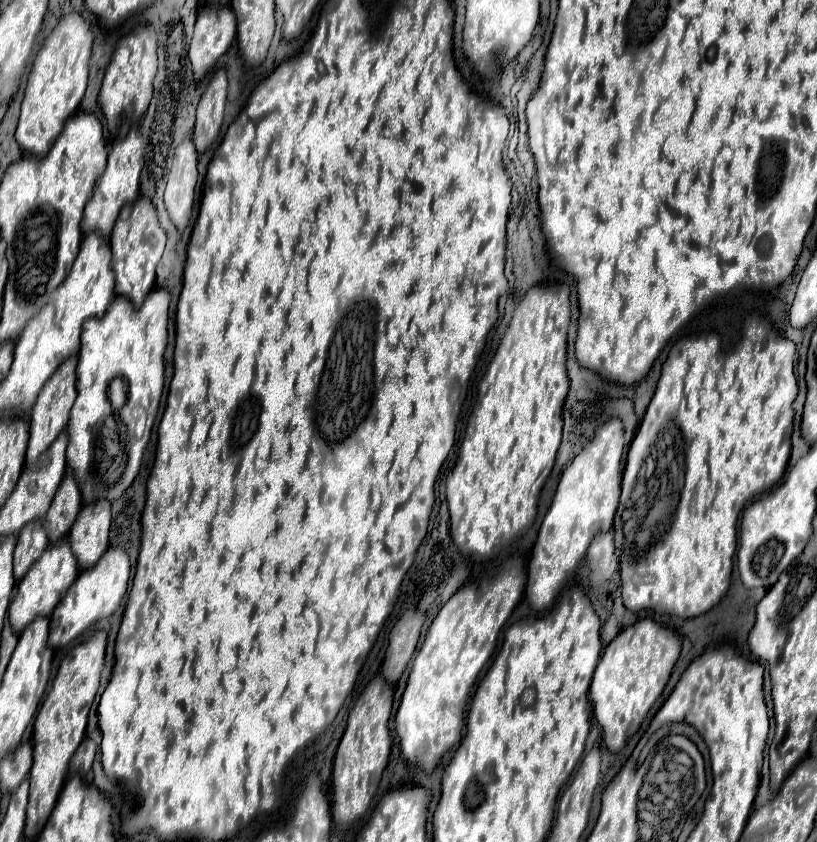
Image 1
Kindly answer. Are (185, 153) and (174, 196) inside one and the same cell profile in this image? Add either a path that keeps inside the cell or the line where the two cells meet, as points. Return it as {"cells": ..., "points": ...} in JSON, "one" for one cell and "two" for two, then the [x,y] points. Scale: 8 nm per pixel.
{"cells":"one","points":[[174,191]]}

